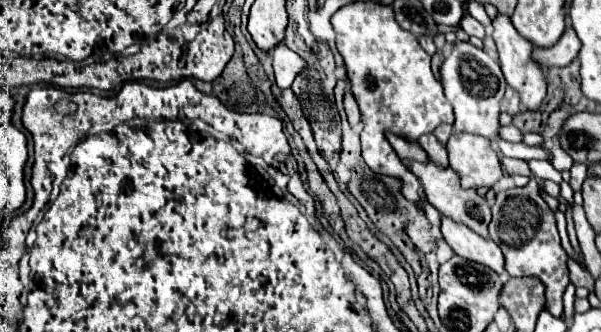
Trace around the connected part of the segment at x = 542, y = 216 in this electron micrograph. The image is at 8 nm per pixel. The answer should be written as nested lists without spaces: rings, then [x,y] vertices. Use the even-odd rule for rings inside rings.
[[[531,178],[529,184],[523,188],[511,188],[497,194],[497,200],[493,204],[493,220],[489,224],[489,236],[503,250],[505,272],[511,278],[521,278],[521,276],[539,278],[545,286],[545,298],[547,298],[545,308],[553,316],[561,316],[563,292],[569,284],[567,254],[559,240],[553,210],[539,196],[539,186],[535,178]]]

